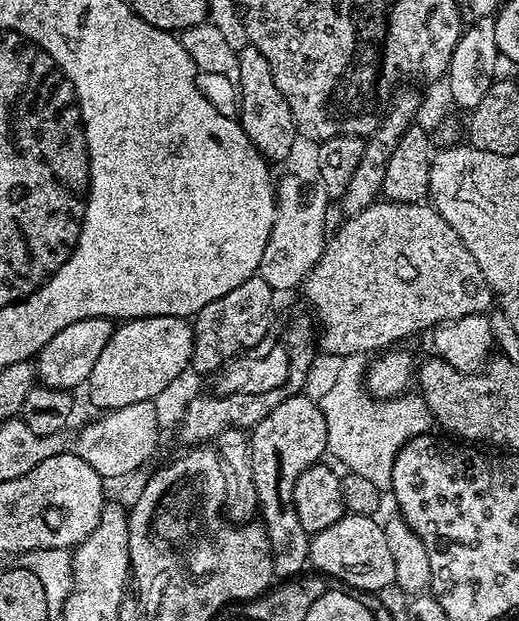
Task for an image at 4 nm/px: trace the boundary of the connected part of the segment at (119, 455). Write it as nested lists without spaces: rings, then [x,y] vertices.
[[[139,401],[135,405],[120,407],[102,414],[101,419],[89,423],[73,439],[71,451],[75,457],[82,458],[91,465],[102,479],[121,479],[132,471],[137,471],[157,451],[163,428],[156,420],[153,401]]]

